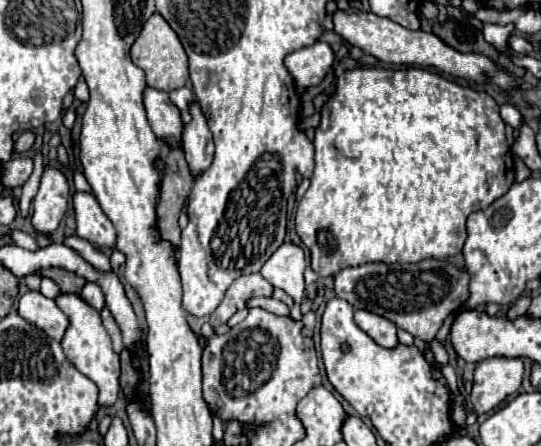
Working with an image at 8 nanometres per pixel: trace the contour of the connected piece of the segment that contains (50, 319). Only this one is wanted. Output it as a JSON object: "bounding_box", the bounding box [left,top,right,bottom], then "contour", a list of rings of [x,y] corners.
{"bounding_box":[18,290,68,340],"contour":[[[28,290],[24,296],[20,296],[18,314],[26,322],[44,330],[54,340],[62,340],[62,336],[68,328],[68,318],[56,306],[56,302],[42,296],[40,292],[34,292],[34,290]]]}

